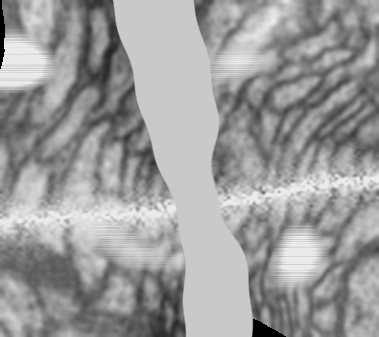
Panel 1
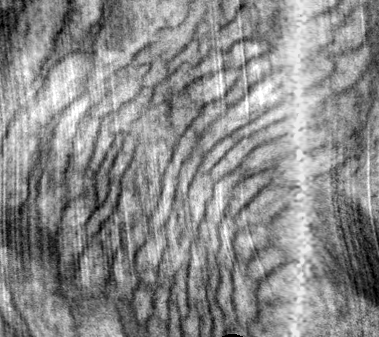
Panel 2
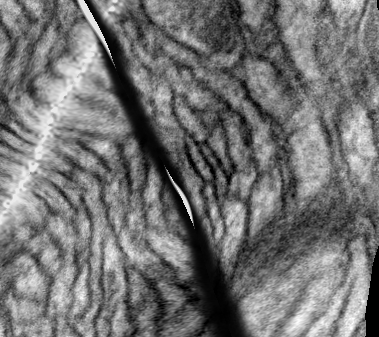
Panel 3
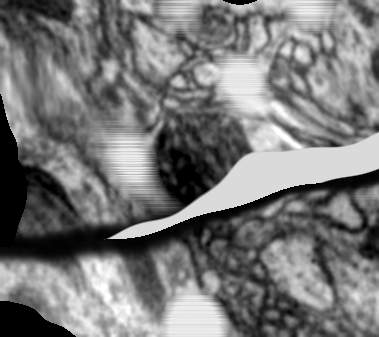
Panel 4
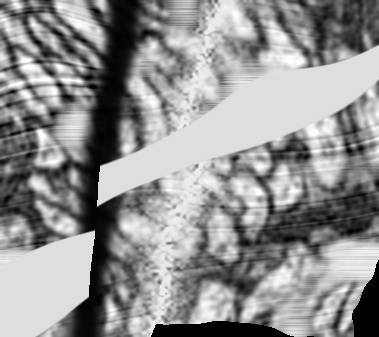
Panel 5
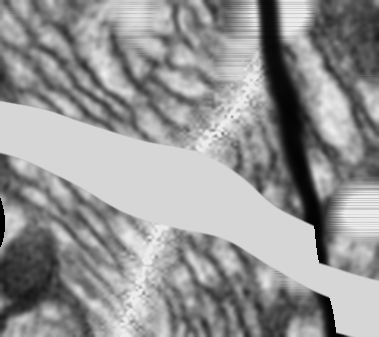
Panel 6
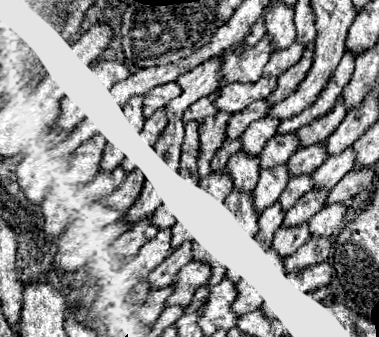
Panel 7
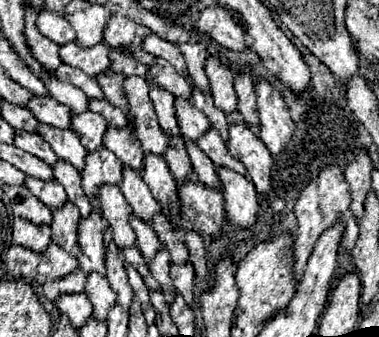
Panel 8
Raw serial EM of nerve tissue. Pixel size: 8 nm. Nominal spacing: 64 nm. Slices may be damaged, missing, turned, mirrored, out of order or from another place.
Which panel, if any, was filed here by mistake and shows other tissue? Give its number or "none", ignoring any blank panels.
4

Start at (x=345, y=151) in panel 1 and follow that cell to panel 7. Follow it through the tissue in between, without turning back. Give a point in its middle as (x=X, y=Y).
(x=304, y=160)

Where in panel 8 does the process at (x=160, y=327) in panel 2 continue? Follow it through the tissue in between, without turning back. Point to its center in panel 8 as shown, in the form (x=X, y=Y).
(x=182, y=277)

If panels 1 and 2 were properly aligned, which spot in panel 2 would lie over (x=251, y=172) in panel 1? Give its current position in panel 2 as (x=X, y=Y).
(x=156, y=159)

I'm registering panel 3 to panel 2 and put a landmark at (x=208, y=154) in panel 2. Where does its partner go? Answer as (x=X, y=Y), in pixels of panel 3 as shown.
(x=123, y=159)

